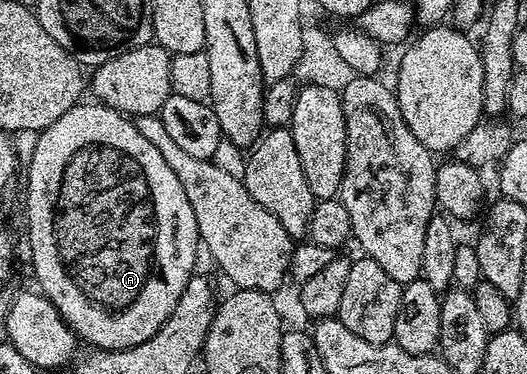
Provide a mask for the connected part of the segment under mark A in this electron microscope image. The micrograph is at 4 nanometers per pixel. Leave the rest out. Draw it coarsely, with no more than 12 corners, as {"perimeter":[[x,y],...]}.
{"perimeter":[[130,117],[38,131],[38,289],[97,350],[145,344],[201,254]]}

